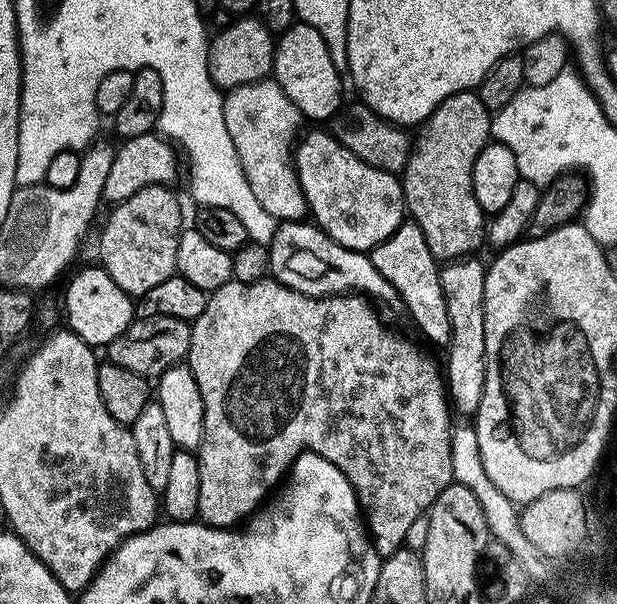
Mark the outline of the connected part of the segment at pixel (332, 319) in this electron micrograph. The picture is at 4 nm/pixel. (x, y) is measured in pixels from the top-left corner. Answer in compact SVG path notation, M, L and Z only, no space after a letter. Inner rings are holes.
M272 278L263 279L257 284L240 284L235 279L230 280L210 295L207 310L197 320L192 321L191 327L193 333L187 367L195 374L195 382L199 382L199 390L203 394L205 403L205 441L199 449L201 473L197 514L200 523L208 524L210 528L236 529L242 522L248 521L270 499L274 489L292 472L293 463L306 452L313 452L317 456L327 458L327 462L339 466L347 482L351 482L357 500L361 503L363 520L377 553L384 558L402 551L406 547L405 539L410 527L420 516L426 515L439 498L439 494L443 494L443 490L447 490L455 482L453 420L449 417L451 403L447 380L443 374L441 377L440 370L411 341L388 332L384 322L377 317L376 310L361 297L361 294L316 300L299 294L294 288L278 284ZM375 374L381 374L381 384L379 384L381 388L377 388L377 384L371 382Z

